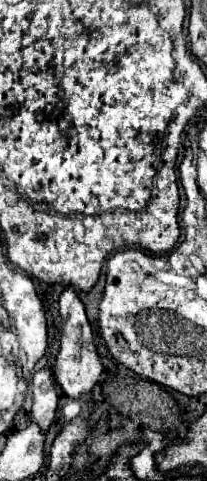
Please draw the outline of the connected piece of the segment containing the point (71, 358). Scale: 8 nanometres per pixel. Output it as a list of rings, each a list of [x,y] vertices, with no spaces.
[[[70,286],[60,294],[60,316],[64,320],[64,324],[62,324],[62,344],[60,344],[60,354],[58,354],[58,360],[56,360],[54,374],[56,374],[56,382],[60,384],[60,388],[64,390],[64,394],[68,398],[80,398],[82,394],[90,392],[94,388],[94,384],[100,380],[102,362],[96,354],[94,334],[92,334],[90,322],[86,318],[84,304],[76,296],[74,288],[70,288]]]

